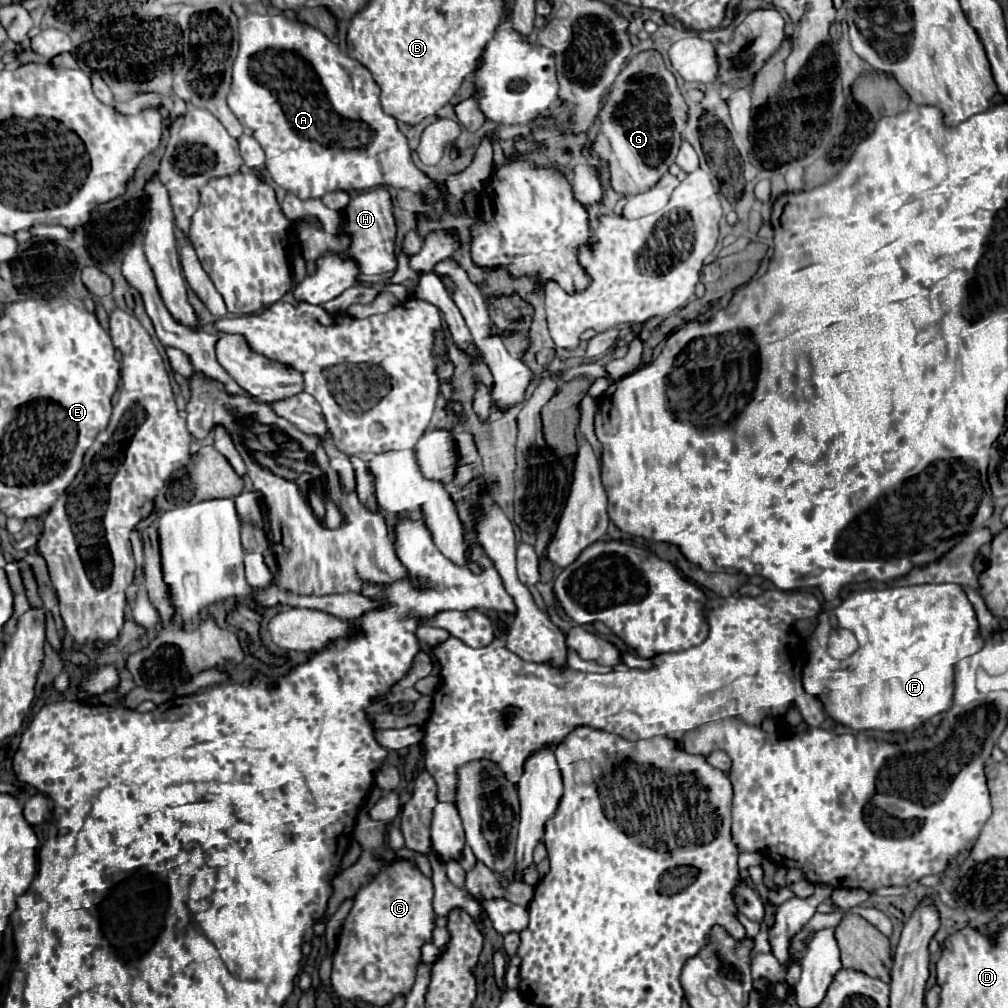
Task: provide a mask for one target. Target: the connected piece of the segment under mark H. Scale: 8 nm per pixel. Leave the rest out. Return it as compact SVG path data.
M379 186L357 192L357 196L351 198L351 202L347 204L343 216L345 216L343 232L349 234L349 248L341 256L355 260L361 276L377 276L377 274L393 272L397 268L397 258L395 258L397 222L393 216L393 202L389 190L385 186Z

